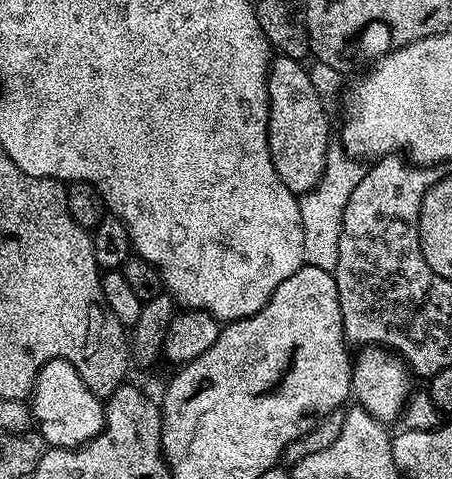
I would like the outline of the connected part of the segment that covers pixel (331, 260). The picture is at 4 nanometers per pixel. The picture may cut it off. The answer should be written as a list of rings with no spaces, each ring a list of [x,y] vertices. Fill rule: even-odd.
[[[331,148],[326,152],[324,176],[316,188],[301,195],[298,207],[300,220],[304,224],[304,256],[305,265],[324,268],[331,272],[336,268],[336,260],[340,260],[340,228],[344,220],[344,208],[348,204],[348,196],[360,184],[364,166],[357,158],[349,157],[341,148]]]

